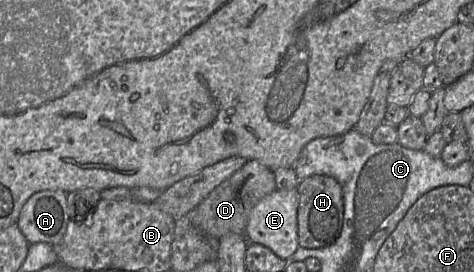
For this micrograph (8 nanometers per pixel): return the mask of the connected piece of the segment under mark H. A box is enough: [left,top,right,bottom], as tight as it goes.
[297,175,344,249]

